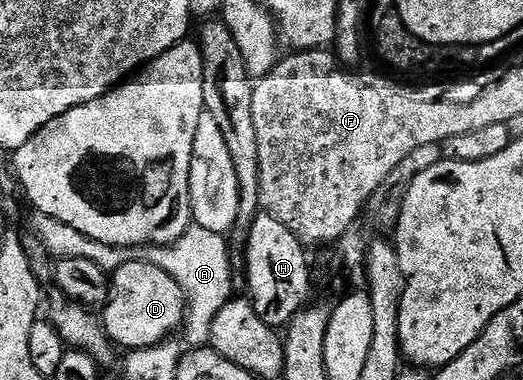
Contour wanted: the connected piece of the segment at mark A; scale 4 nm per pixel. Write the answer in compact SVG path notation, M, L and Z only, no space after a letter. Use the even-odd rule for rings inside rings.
M39 212L31 215L36 225L39 241L45 251L53 259L82 256L82 260L94 260L98 268L105 270L109 276L122 264L127 262L149 262L162 272L174 276L178 288L182 288L186 303L186 317L182 327L183 341L192 348L204 348L210 343L210 328L214 324L214 316L234 297L232 290L232 254L228 251L228 238L218 232L210 232L207 228L191 225L176 242L165 246L111 246L102 244L102 240L90 240L90 236L82 236L78 228L70 228L70 224L62 224L62 220L54 220Z

